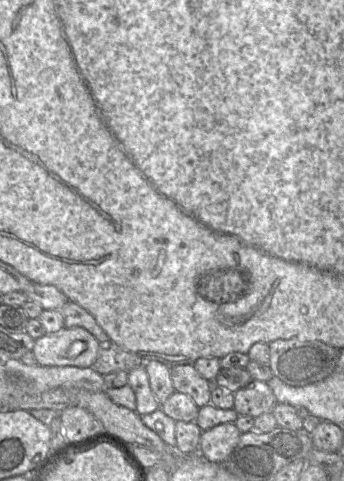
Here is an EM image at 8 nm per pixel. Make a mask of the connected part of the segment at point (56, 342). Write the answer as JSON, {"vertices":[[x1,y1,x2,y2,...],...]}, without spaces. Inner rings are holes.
{"vertices":[[63,328,35,339,32,352,41,366,93,366,103,345,86,329]]}

